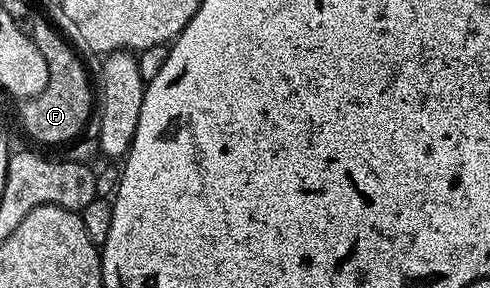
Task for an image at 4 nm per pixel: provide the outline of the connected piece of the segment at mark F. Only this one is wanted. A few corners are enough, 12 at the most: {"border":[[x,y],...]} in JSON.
{"border":[[50,18],[31,39],[43,93],[19,119],[39,143],[70,144],[93,112],[80,52]]}

